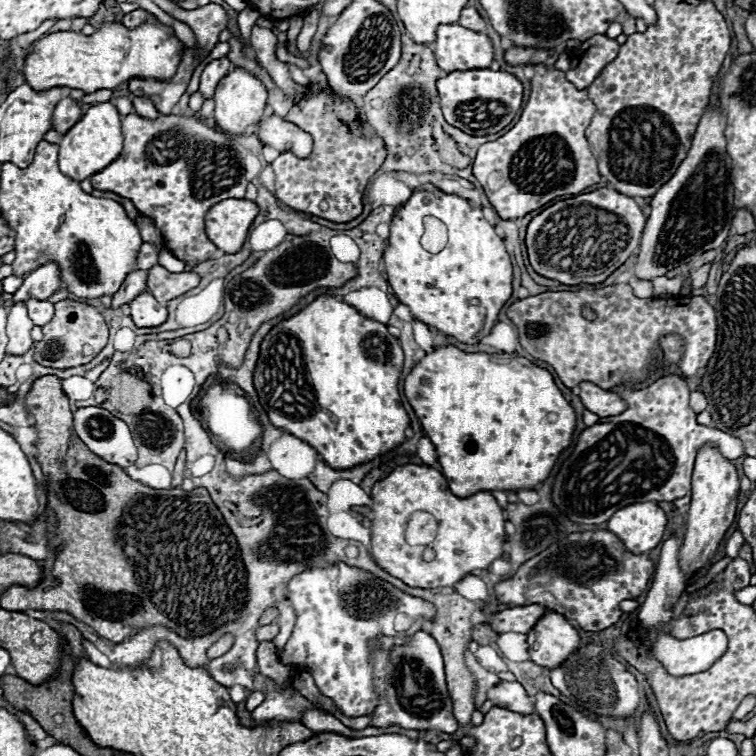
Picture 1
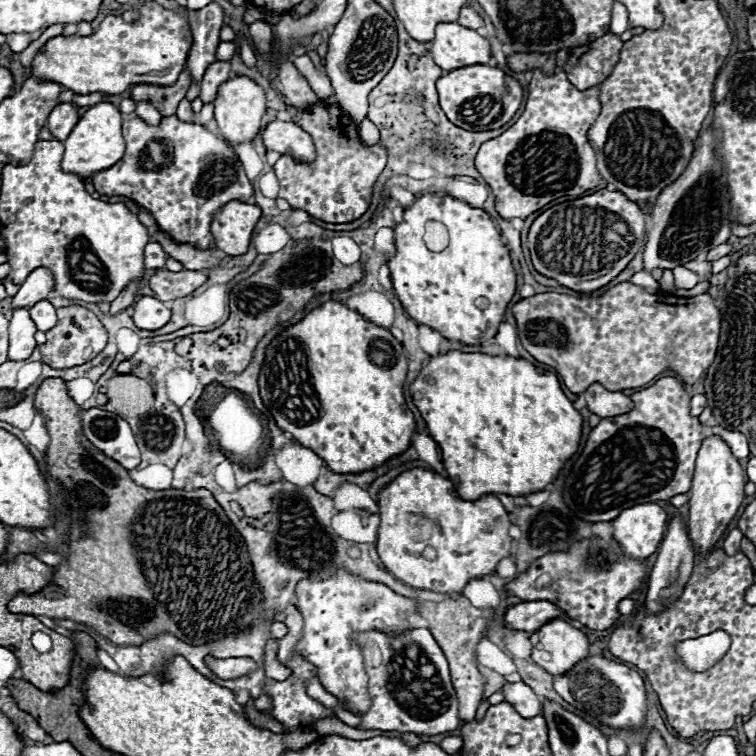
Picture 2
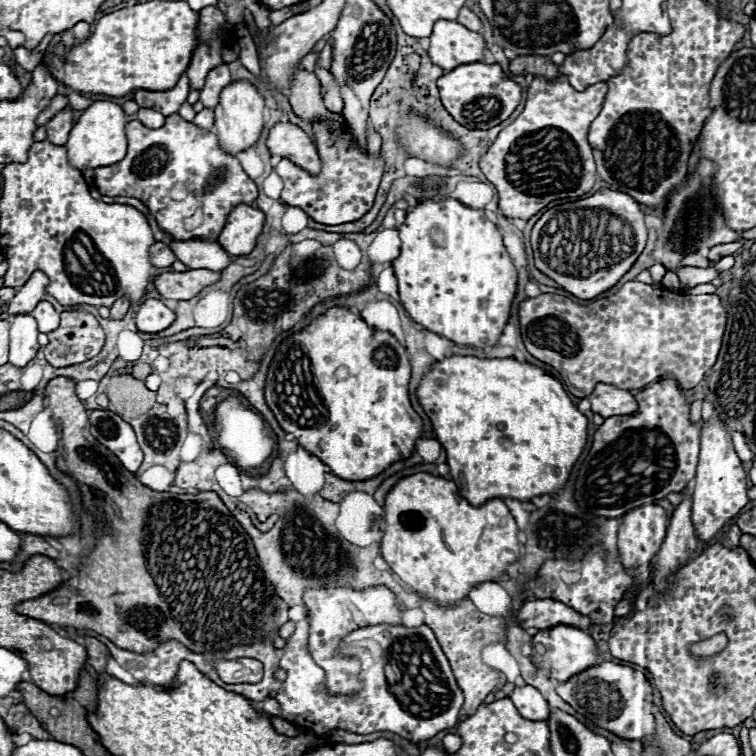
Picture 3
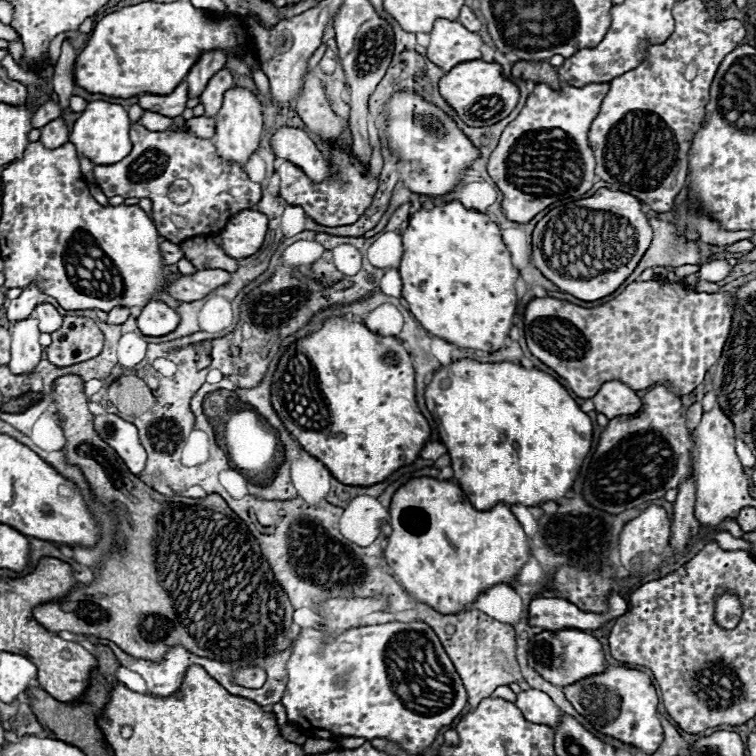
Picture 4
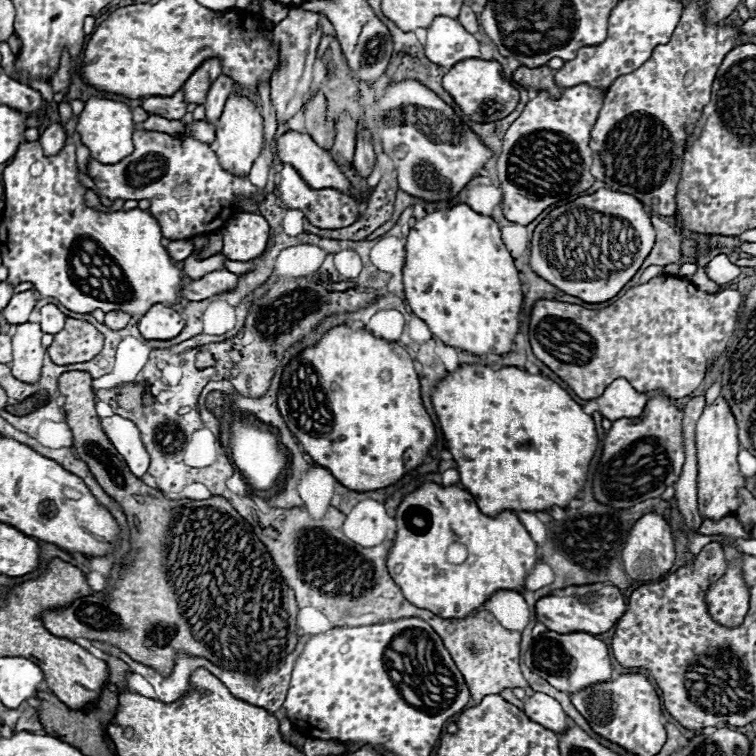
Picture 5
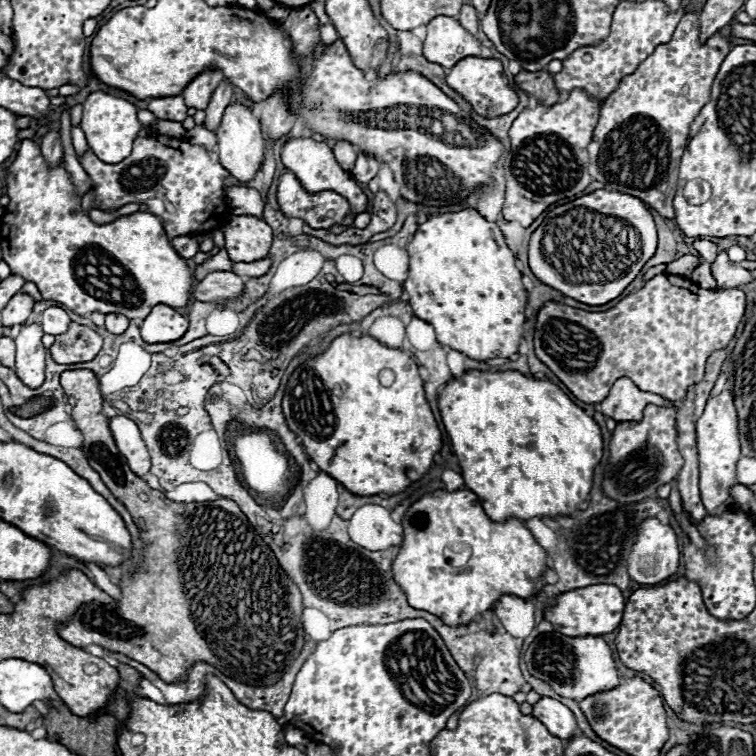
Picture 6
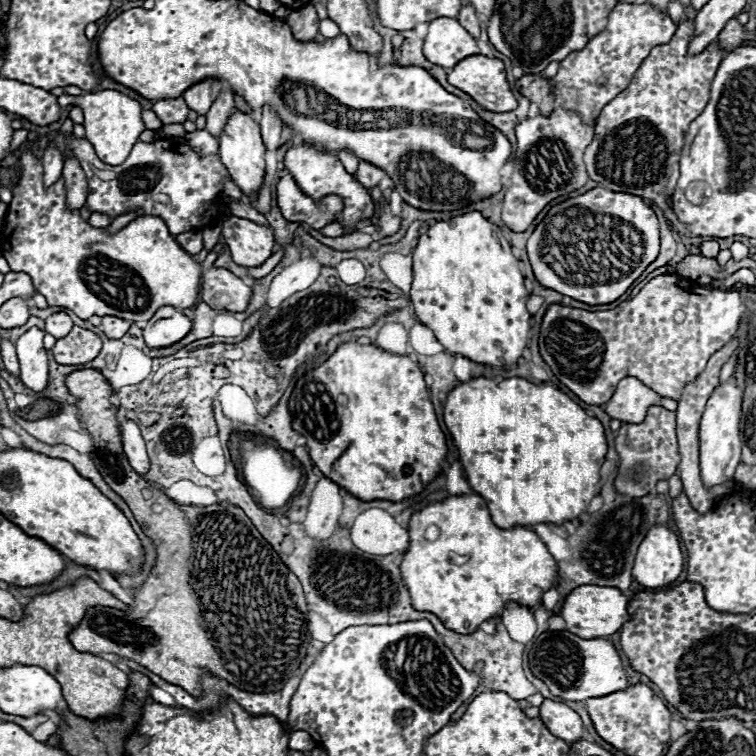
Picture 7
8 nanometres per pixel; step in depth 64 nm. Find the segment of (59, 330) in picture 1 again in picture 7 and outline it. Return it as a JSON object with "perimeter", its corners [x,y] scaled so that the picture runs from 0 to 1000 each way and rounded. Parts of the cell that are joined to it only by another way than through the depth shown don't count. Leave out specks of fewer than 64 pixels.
{"perimeter":[[[98,431],[90,444],[74,450],[69,466],[79,481],[106,484],[106,481],[122,479],[130,471],[132,460],[135,460],[135,450],[130,442],[111,437],[106,431]]]}

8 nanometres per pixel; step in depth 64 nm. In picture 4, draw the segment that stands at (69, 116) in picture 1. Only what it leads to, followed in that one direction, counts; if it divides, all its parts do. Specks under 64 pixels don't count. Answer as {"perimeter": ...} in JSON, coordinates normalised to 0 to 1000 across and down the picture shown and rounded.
{"perimeter":[[[74,156],[69,161],[63,161],[58,169],[56,169],[56,183],[53,188],[63,196],[63,198],[71,198],[71,196],[79,196],[82,190],[90,188],[90,169],[87,169],[87,161],[85,156]]]}

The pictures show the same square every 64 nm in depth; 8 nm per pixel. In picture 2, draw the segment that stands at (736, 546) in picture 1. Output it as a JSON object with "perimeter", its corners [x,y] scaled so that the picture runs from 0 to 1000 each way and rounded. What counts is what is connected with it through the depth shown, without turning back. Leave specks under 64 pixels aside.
{"perimeter":[[[971,698],[963,709],[960,709],[960,714],[958,714],[958,728],[963,730],[963,733],[974,733],[976,728],[979,728],[979,714],[981,714],[981,704],[976,701],[976,698]]]}

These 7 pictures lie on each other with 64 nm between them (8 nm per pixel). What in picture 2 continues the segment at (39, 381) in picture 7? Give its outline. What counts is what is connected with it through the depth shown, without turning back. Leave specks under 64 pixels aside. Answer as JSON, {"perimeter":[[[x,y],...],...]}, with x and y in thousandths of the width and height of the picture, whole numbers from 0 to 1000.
{"perimeter":[[[34,407],[19,410],[16,423],[13,423],[13,463],[11,471],[19,479],[32,479],[42,471],[48,460],[48,429],[42,426],[40,415]]]}

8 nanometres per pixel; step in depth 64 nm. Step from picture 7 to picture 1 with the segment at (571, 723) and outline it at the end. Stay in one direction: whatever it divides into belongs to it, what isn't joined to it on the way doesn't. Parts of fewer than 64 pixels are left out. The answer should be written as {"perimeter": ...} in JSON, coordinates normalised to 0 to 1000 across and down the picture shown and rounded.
{"perimeter":[[[661,902],[646,915],[646,923],[653,926],[653,931],[672,934],[672,939],[685,942],[685,944],[706,942],[706,923],[696,918],[688,902]]]}

